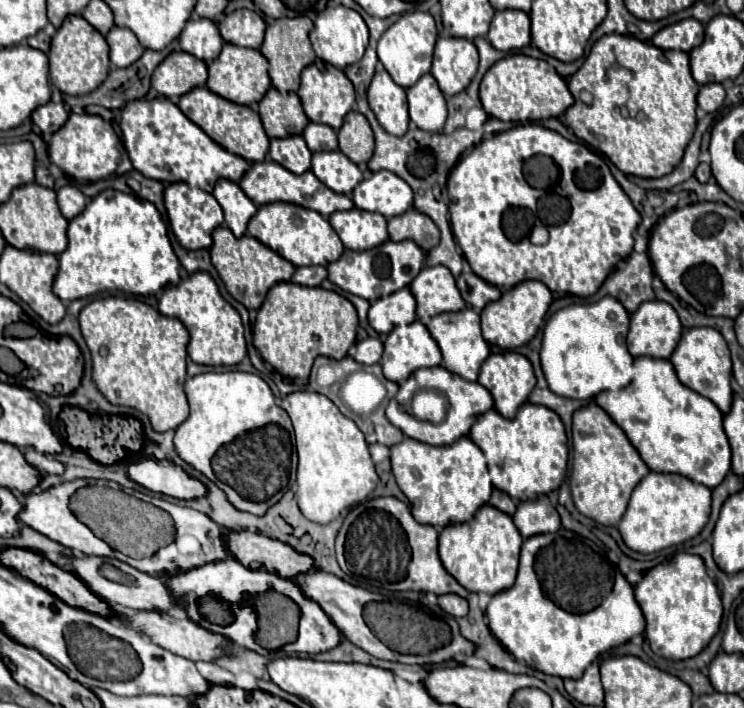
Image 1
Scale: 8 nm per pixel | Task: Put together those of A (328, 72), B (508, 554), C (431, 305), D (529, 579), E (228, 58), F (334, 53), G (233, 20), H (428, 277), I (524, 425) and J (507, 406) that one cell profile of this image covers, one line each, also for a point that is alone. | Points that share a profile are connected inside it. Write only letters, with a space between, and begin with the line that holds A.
A
B
C H
D
E
F
G
I
J

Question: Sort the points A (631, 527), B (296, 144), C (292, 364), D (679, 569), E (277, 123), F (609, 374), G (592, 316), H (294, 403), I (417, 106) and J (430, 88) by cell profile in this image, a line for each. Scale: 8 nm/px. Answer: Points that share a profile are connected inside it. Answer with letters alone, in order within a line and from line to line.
A
B
C
D
E
F G
H
I J

